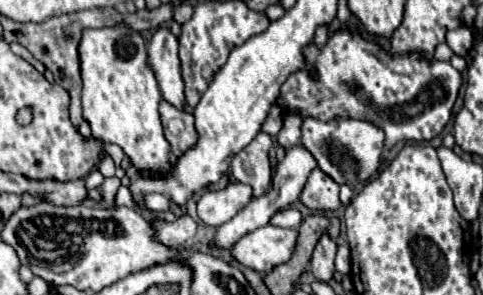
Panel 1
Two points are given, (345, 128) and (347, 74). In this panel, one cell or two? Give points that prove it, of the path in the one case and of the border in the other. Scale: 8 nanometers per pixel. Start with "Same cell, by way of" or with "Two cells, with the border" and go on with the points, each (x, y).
Two cells, with the border (306, 119), (307, 117), (314, 117), (324, 122), (332, 121), (334, 118), (339, 117), (360, 119), (382, 129), (384, 139)

